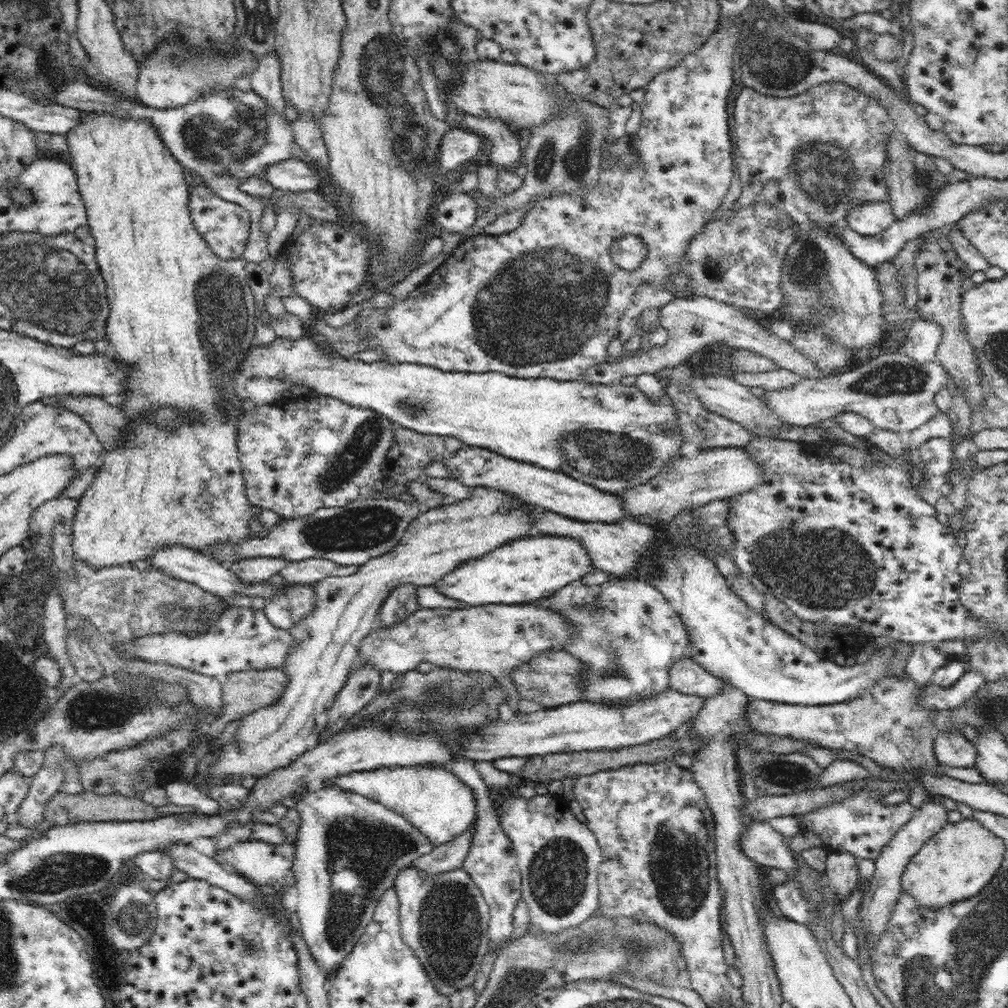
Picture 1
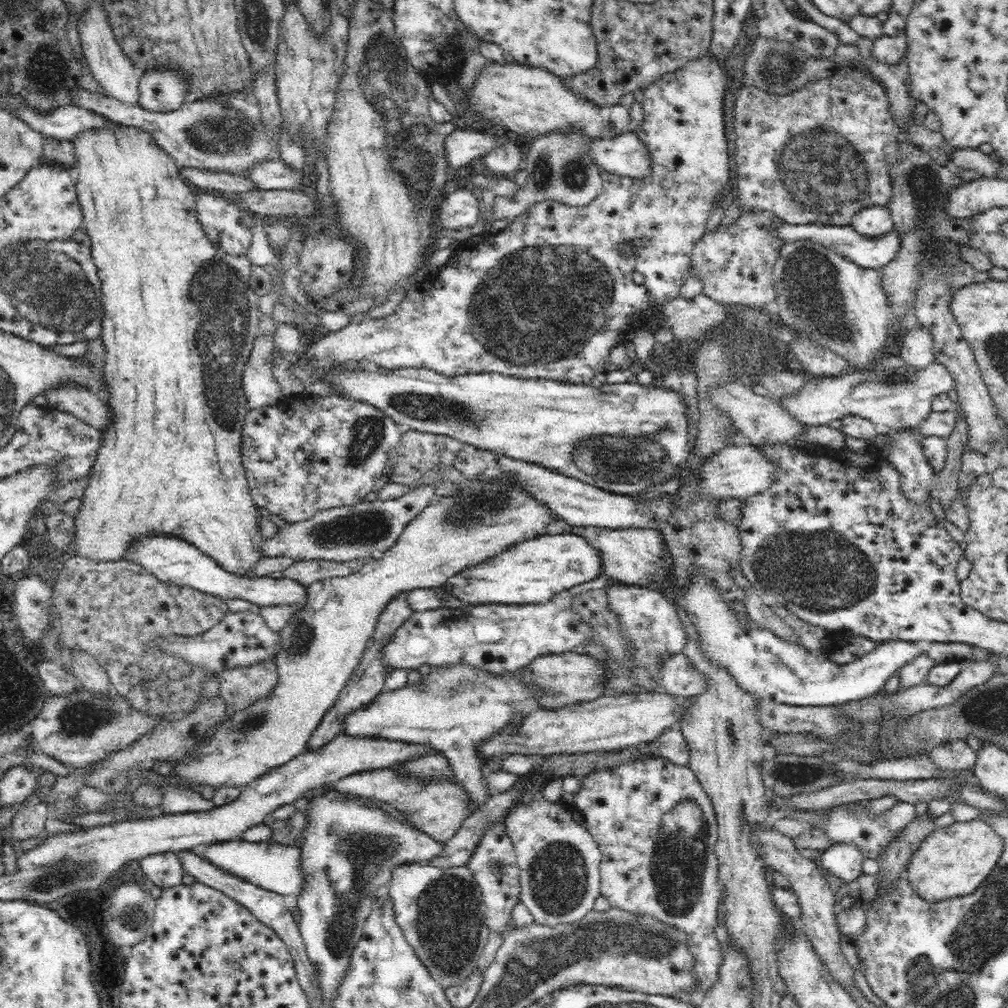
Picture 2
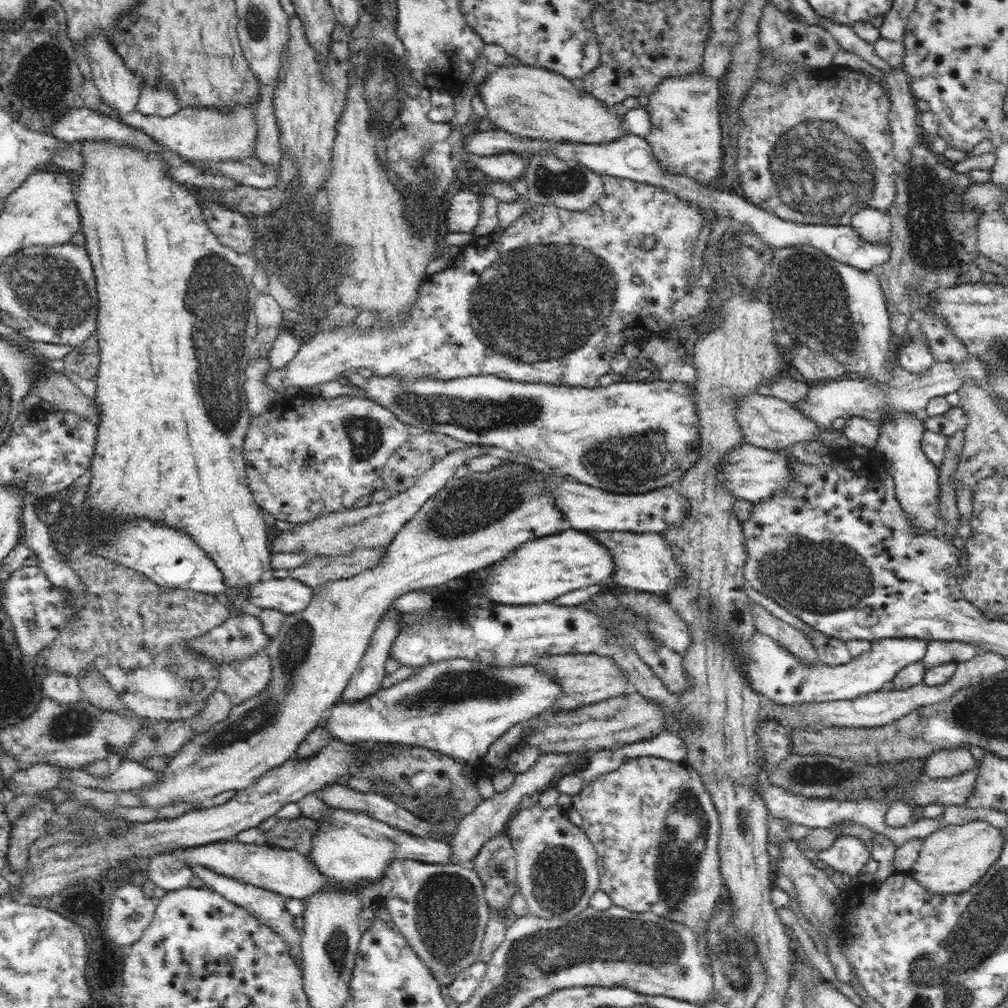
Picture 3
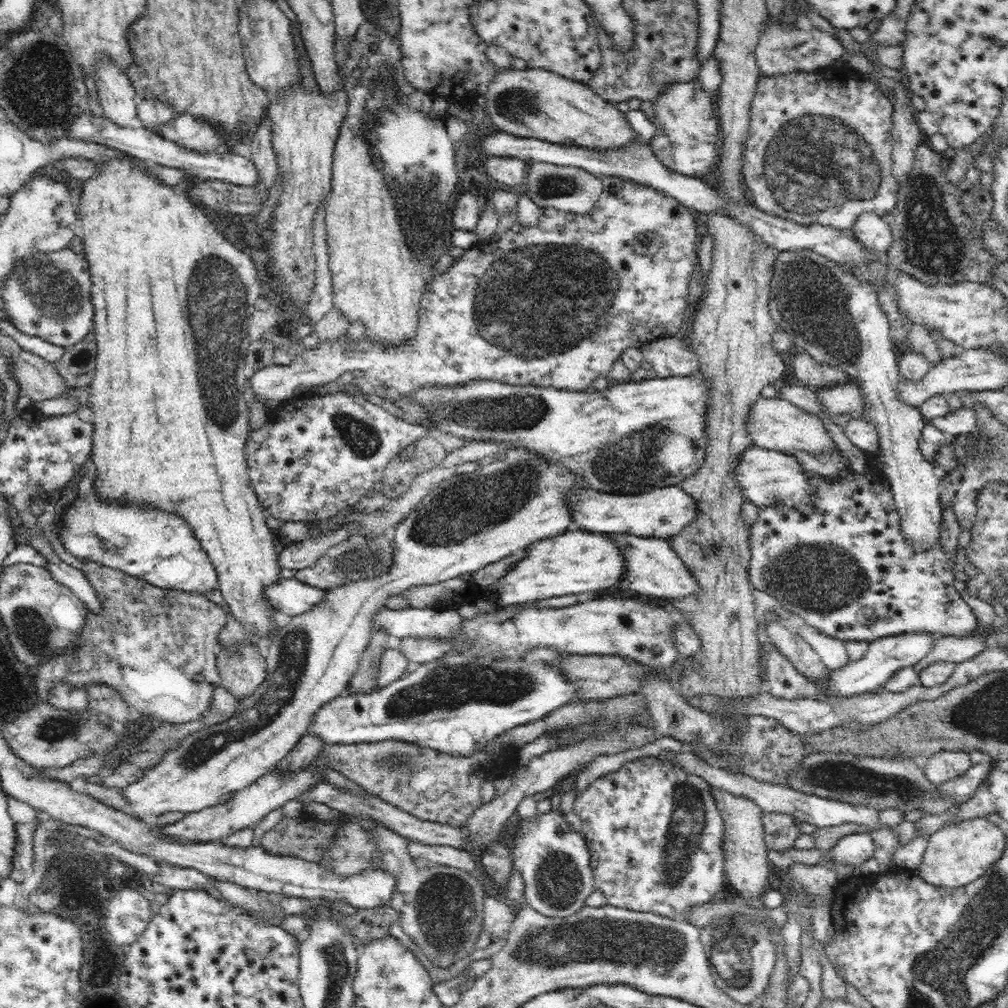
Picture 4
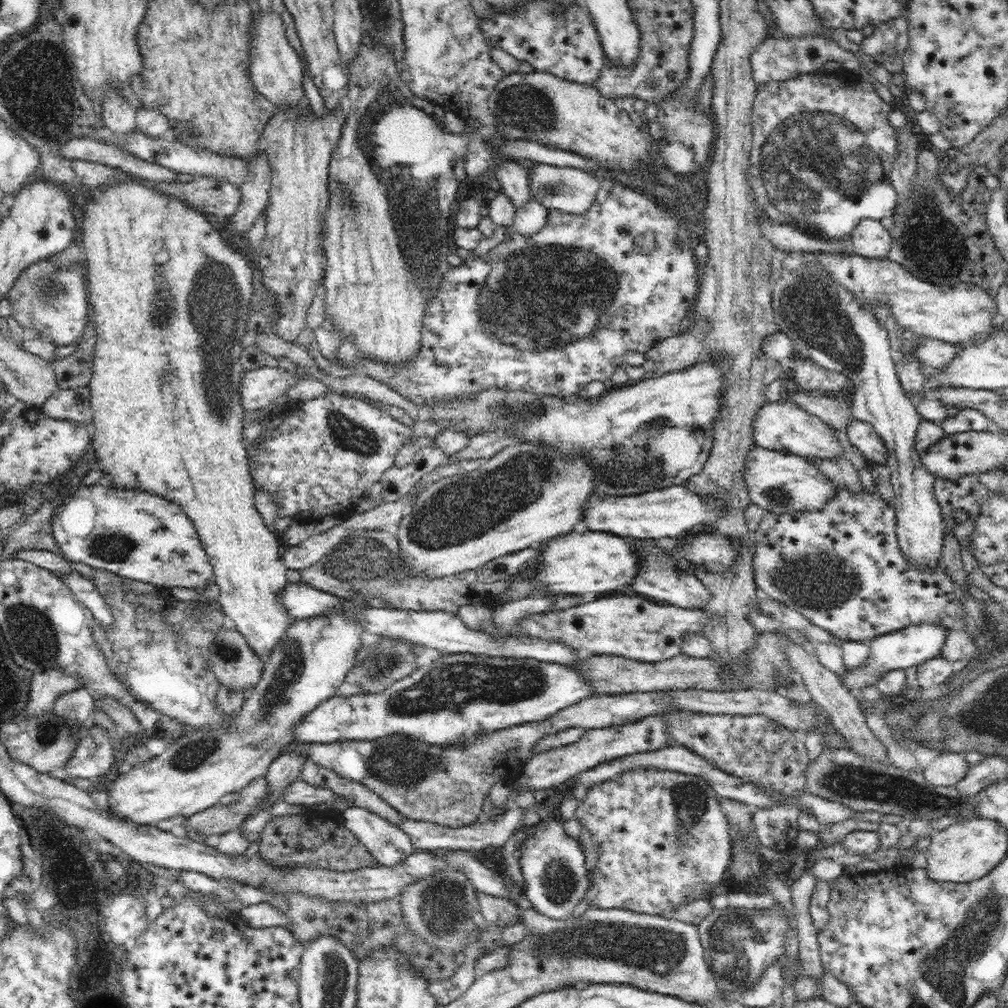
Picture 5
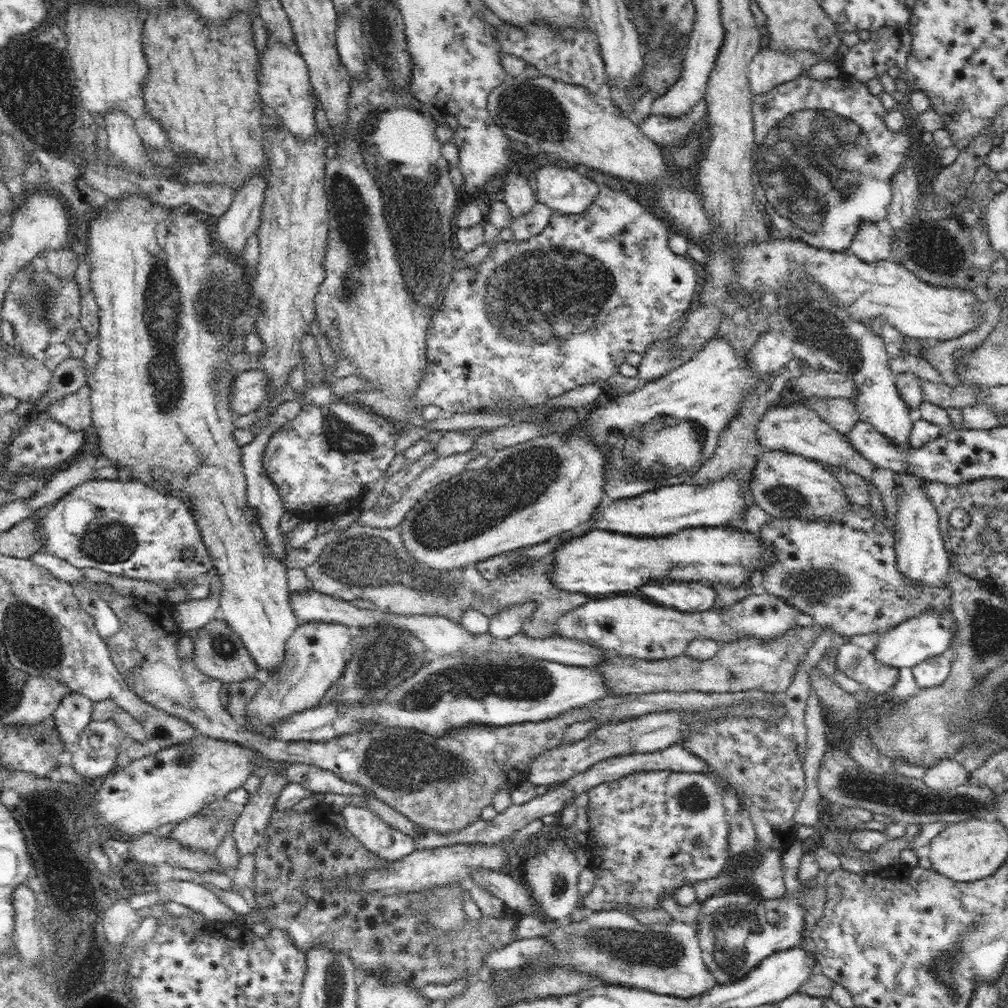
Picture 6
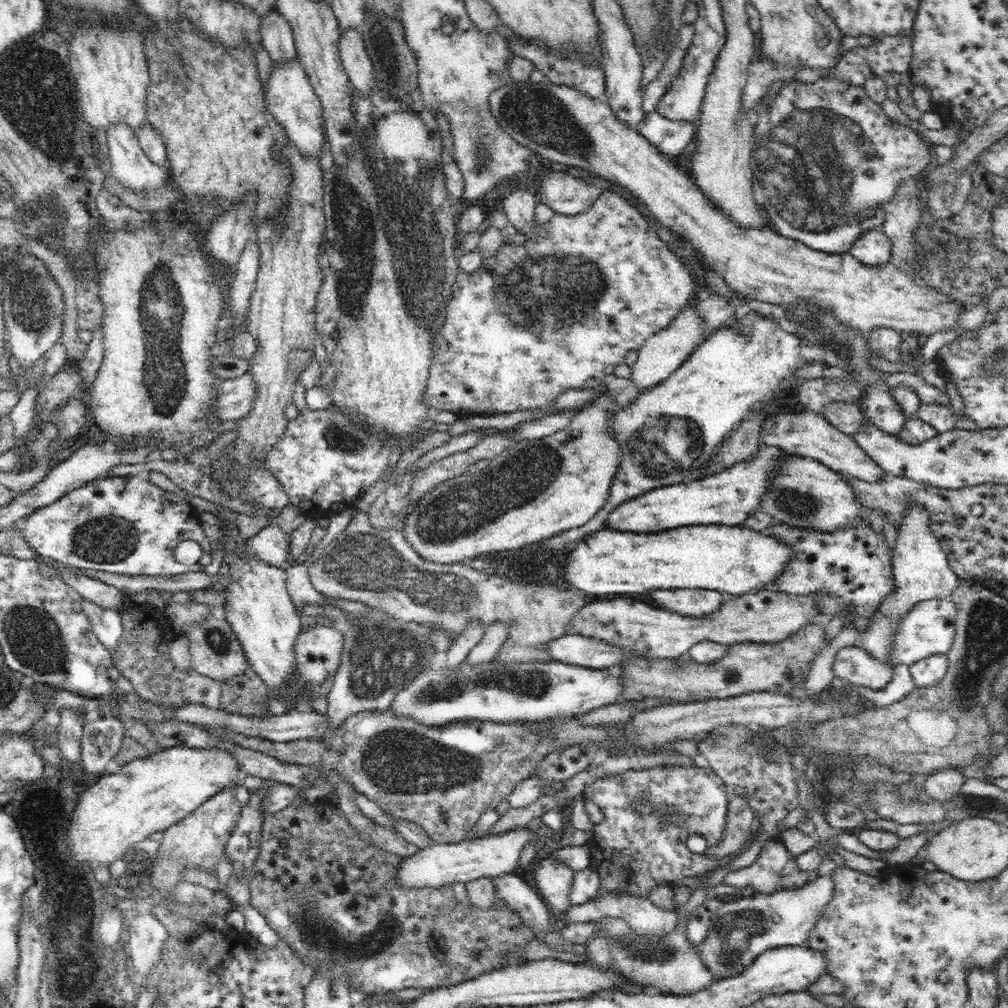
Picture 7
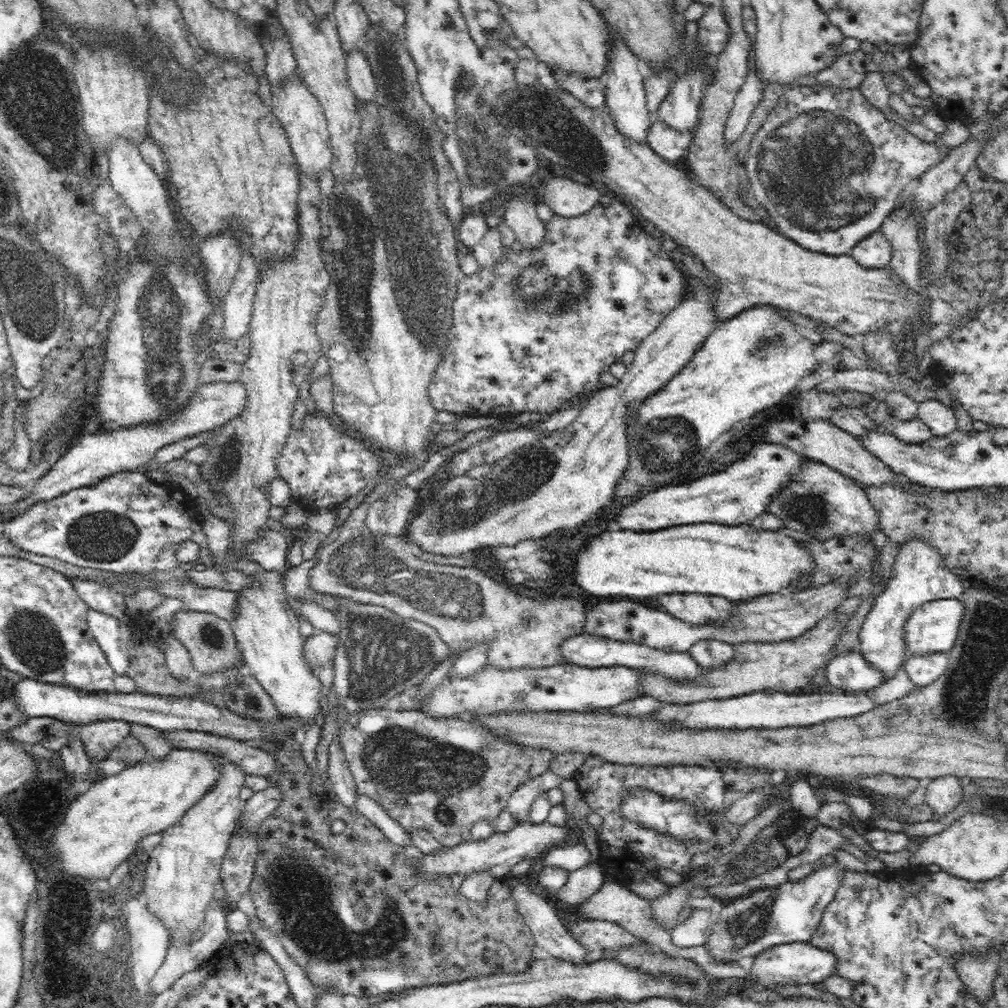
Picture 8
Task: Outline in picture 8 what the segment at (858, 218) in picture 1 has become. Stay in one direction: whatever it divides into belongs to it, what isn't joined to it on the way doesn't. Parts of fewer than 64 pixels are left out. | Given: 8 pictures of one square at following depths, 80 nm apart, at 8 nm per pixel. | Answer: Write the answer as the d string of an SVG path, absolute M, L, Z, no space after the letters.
M878 230L856 242L850 254L862 266L889 266L891 261L891 244L886 235L881 230Z

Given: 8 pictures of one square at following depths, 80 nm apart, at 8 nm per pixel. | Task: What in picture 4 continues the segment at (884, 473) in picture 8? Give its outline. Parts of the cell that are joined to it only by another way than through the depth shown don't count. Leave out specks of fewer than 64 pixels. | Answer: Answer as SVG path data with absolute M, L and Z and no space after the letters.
M758 396L750 406L748 414L744 416L744 429L750 445L765 449L777 449L778 452L792 452L792 448L802 450L826 450L834 447L822 421L816 415L797 407L780 397L765 398Z

